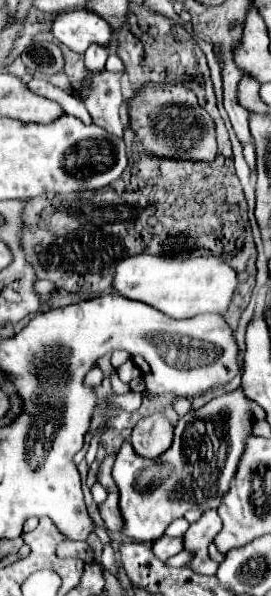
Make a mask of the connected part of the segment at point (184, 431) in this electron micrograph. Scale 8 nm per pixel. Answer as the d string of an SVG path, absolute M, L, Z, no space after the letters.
M237 388L181 416L175 426L171 448L159 458L139 458L125 440L113 464L113 478L121 494L119 506L125 518L121 534L139 542L153 542L165 534L173 520L183 518L187 510L219 508L219 502L239 468L245 440L253 436L253 420L251 400L243 394L243 388Z

